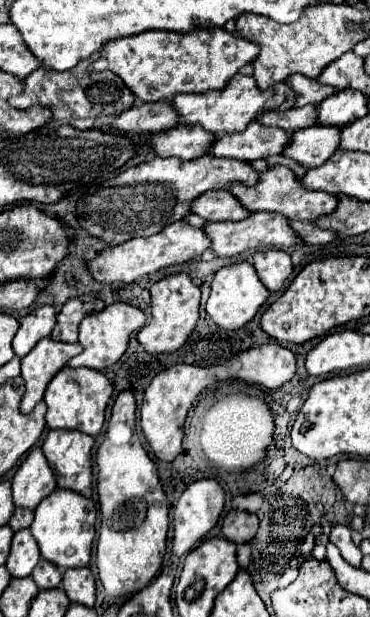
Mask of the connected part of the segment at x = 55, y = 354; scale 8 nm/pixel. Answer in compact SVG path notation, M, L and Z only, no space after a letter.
M50 337L42 339L22 359L22 379L26 383L26 393L20 403L20 413L30 413L34 405L44 397L44 391L52 377L66 365L68 359L80 353L80 343L58 343Z

